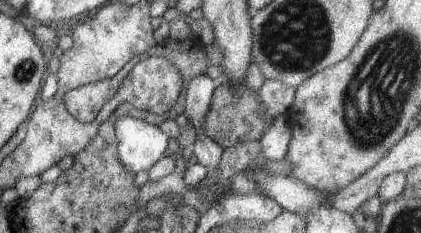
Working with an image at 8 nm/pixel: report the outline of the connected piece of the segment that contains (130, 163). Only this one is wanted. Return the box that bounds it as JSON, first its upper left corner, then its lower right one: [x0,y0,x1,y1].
[114,116,174,174]

